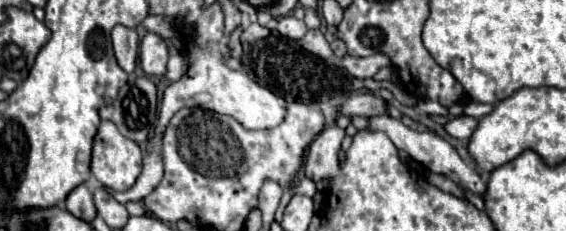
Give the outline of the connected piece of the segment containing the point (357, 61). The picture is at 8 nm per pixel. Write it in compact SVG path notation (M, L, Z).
M376 53L374 57L350 57L350 55L346 55L342 59L342 67L352 77L358 77L358 79L368 79L380 67L386 67L386 65L392 65L392 61L390 61L390 57L386 57L386 53Z

